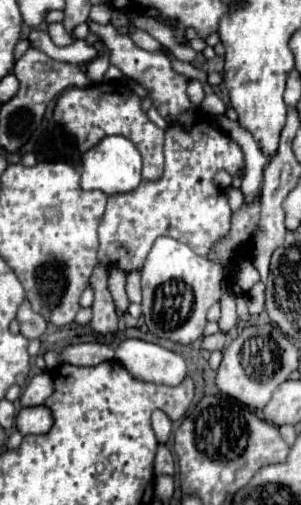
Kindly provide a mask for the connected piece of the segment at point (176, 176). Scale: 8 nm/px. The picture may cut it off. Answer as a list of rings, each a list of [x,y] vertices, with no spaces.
[[[206,121],[194,125],[190,131],[180,129],[180,125],[170,125],[166,131],[164,155],[166,167],[164,175],[158,181],[142,181],[138,189],[134,189],[132,193],[108,197],[104,221],[98,233],[98,265],[92,275],[94,317],[90,325],[96,333],[110,333],[118,329],[114,299],[106,287],[108,269],[112,263],[116,263],[124,271],[140,269],[152,243],[160,235],[182,241],[200,255],[208,255],[214,249],[214,245],[230,231],[228,199],[220,189],[214,187],[212,177],[220,169],[226,169],[230,175],[244,173],[244,153],[240,145],[222,131],[214,131]]]

